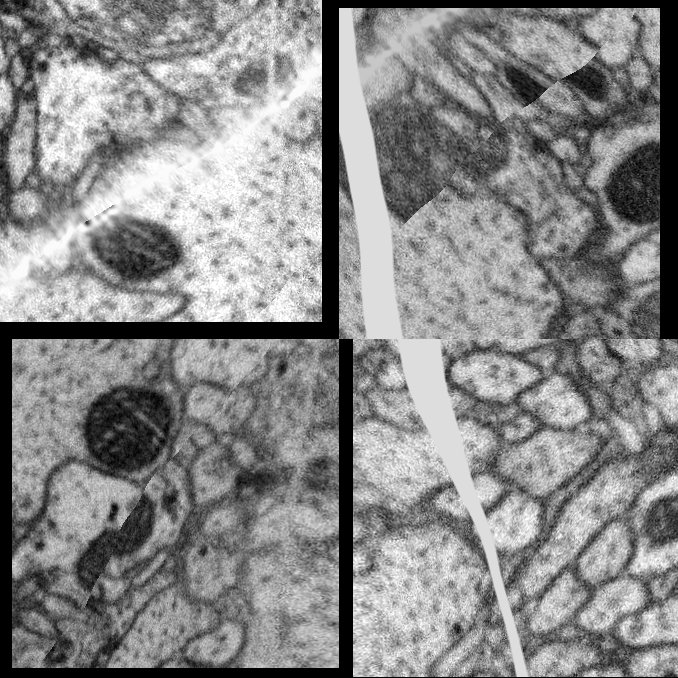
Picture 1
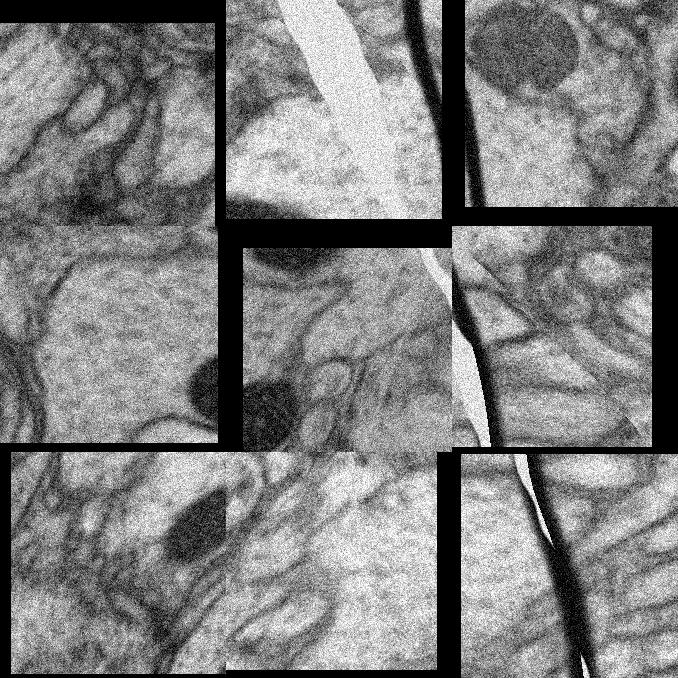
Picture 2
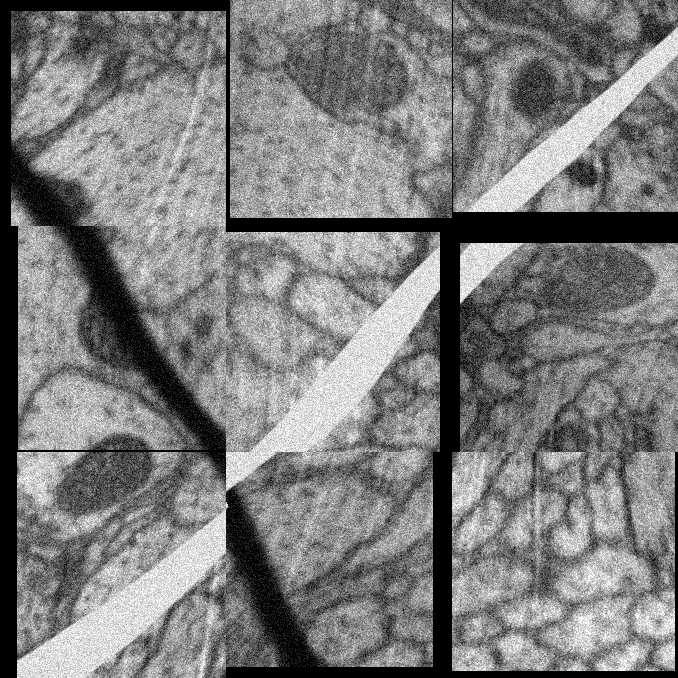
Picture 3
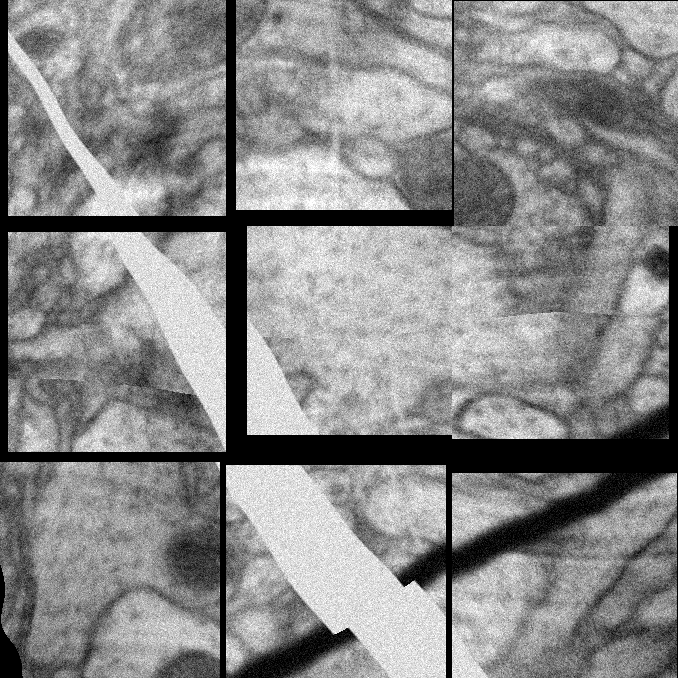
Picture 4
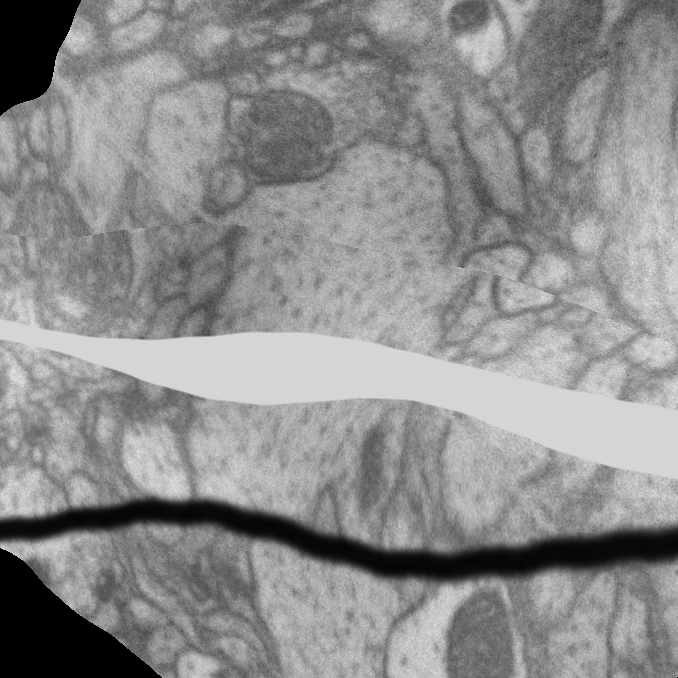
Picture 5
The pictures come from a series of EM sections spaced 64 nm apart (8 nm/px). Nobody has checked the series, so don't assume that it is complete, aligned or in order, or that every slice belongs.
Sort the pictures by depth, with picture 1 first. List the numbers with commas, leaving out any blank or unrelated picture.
1, 2, 3, 4, 5

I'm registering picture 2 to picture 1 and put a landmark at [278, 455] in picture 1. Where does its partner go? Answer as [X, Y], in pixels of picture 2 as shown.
[360, 451]

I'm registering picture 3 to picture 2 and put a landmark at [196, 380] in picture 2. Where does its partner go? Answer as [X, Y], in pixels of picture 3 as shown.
[81, 311]

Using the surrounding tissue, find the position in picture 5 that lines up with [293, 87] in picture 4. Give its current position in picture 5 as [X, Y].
[185, 233]

